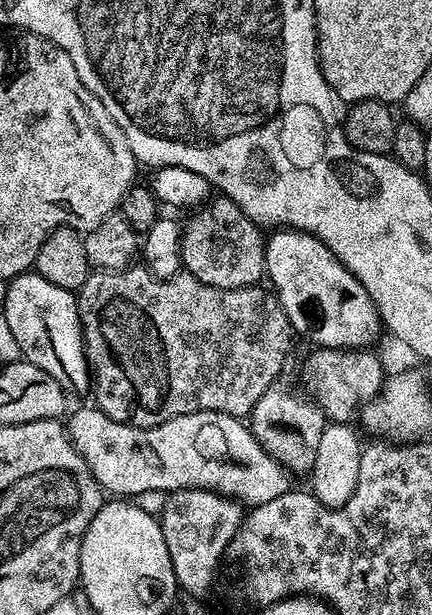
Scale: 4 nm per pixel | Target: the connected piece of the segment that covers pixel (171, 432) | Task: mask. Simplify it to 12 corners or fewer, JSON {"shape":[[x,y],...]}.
{"shape":[[98,407],[65,428],[108,494],[293,488],[240,418],[142,429]]}

